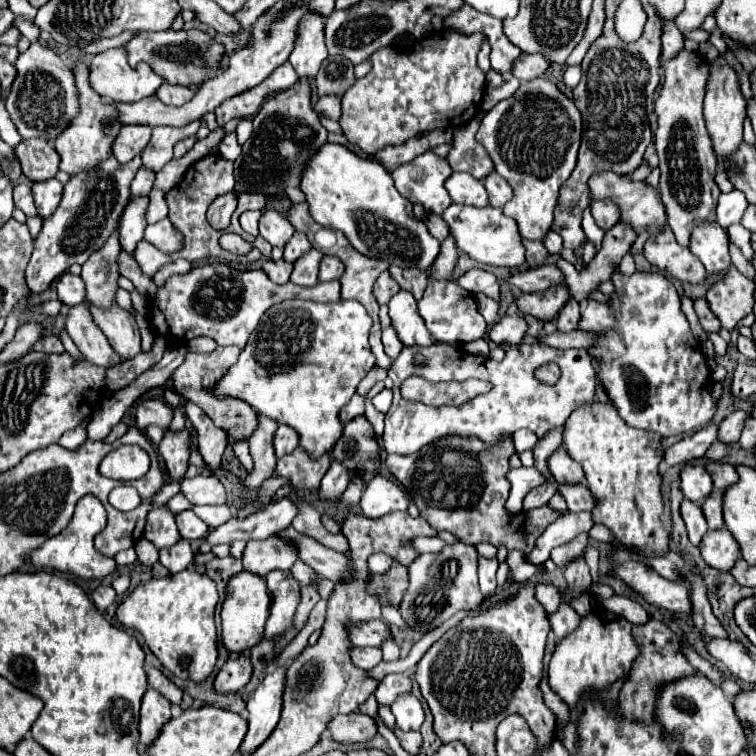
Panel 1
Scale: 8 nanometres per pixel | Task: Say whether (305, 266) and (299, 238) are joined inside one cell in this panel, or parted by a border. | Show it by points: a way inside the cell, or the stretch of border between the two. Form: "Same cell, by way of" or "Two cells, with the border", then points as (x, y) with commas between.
Two cells, with the border (293, 264), (296, 261), (298, 261), (300, 257), (306, 256), (306, 253), (309, 253), (313, 248)

